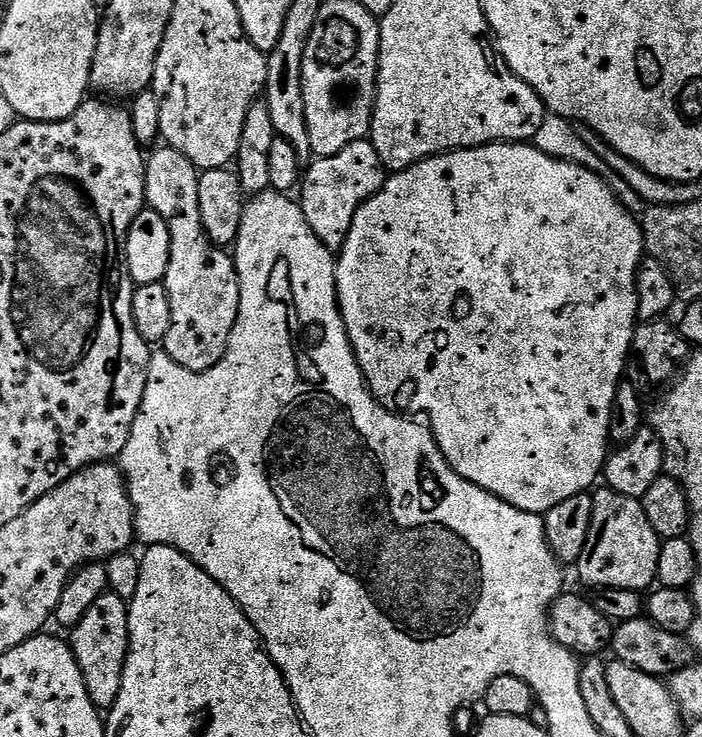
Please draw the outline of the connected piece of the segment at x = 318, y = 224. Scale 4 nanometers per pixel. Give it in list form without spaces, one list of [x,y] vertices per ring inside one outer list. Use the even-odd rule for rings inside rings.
[[[368,138],[350,142],[346,150],[338,150],[338,154],[333,156],[313,159],[307,165],[298,188],[298,203],[302,214],[306,214],[306,222],[310,222],[310,230],[318,234],[327,248],[340,249],[346,242],[346,234],[350,234],[354,214],[358,214],[362,205],[380,192],[385,179],[384,163],[378,158],[378,150],[374,150]]]

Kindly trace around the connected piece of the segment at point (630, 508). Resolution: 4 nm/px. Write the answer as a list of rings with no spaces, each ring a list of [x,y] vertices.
[[[607,486],[600,487],[595,489],[592,497],[594,518],[586,550],[582,550],[582,558],[578,561],[580,576],[592,590],[621,588],[643,593],[657,583],[662,538],[654,530],[654,526],[650,526],[650,518],[646,518],[640,500],[618,494]]]

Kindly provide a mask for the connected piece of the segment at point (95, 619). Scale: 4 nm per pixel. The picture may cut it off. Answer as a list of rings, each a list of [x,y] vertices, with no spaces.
[[[110,590],[106,594],[102,594],[102,598],[98,598],[98,602],[94,602],[94,606],[90,606],[86,618],[82,618],[82,622],[78,622],[70,632],[72,653],[76,655],[76,661],[84,675],[86,694],[90,694],[90,702],[94,702],[96,707],[101,710],[111,708],[122,690],[124,663],[128,657],[128,606],[129,601]]]

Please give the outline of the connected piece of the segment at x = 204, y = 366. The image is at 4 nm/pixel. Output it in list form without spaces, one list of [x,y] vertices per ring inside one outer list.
[[[160,146],[153,156],[149,155],[144,169],[144,195],[151,211],[162,214],[170,230],[170,266],[162,281],[170,298],[170,330],[162,341],[163,351],[170,354],[173,365],[177,368],[210,370],[226,354],[234,322],[238,318],[240,305],[240,283],[236,273],[236,261],[228,256],[223,247],[213,244],[202,226],[202,214],[198,210],[198,182],[200,172],[178,150]]]

